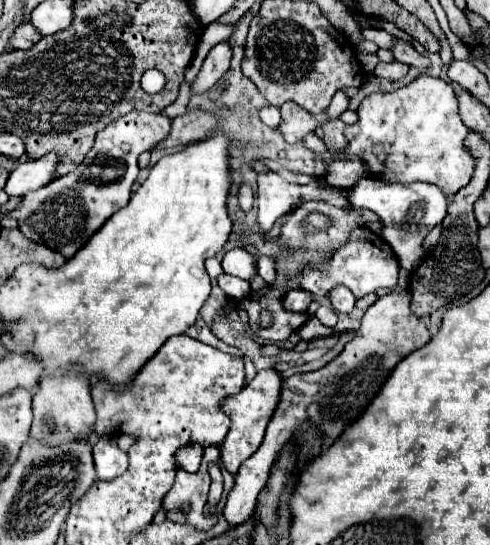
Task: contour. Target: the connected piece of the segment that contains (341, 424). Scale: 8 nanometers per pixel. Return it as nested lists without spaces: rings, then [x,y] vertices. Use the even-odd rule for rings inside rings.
[[[397,288],[391,294],[379,296],[377,302],[369,306],[369,310],[365,312],[357,336],[345,346],[345,350],[333,362],[329,362],[321,370],[307,372],[307,374],[295,374],[283,380],[281,402],[267,426],[265,440],[259,446],[259,450],[241,464],[239,472],[235,474],[235,486],[227,496],[223,516],[231,528],[251,518],[257,496],[269,478],[271,466],[279,450],[295,434],[299,424],[311,422],[319,426],[325,436],[323,448],[327,448],[367,408],[367,404],[375,398],[375,394],[379,392],[379,388],[383,386],[391,370],[407,354],[425,346],[431,340],[427,326],[411,312],[409,304],[411,304],[409,288]]]

